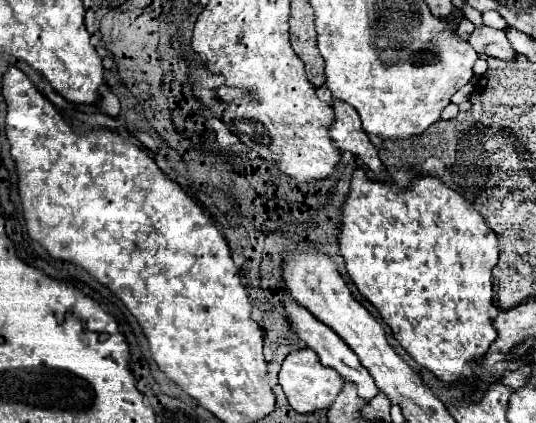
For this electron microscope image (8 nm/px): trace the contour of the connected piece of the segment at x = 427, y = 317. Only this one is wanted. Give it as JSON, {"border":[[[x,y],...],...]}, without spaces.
{"border":[[[356,168],[350,192],[340,208],[338,230],[340,252],[352,282],[376,306],[402,348],[444,382],[470,380],[474,372],[468,362],[482,358],[498,336],[488,314],[494,304],[492,268],[498,264],[498,240],[482,220],[482,214],[468,200],[462,200],[462,194],[434,176],[426,174],[412,180],[410,188],[396,188],[370,180],[364,168]]]}

